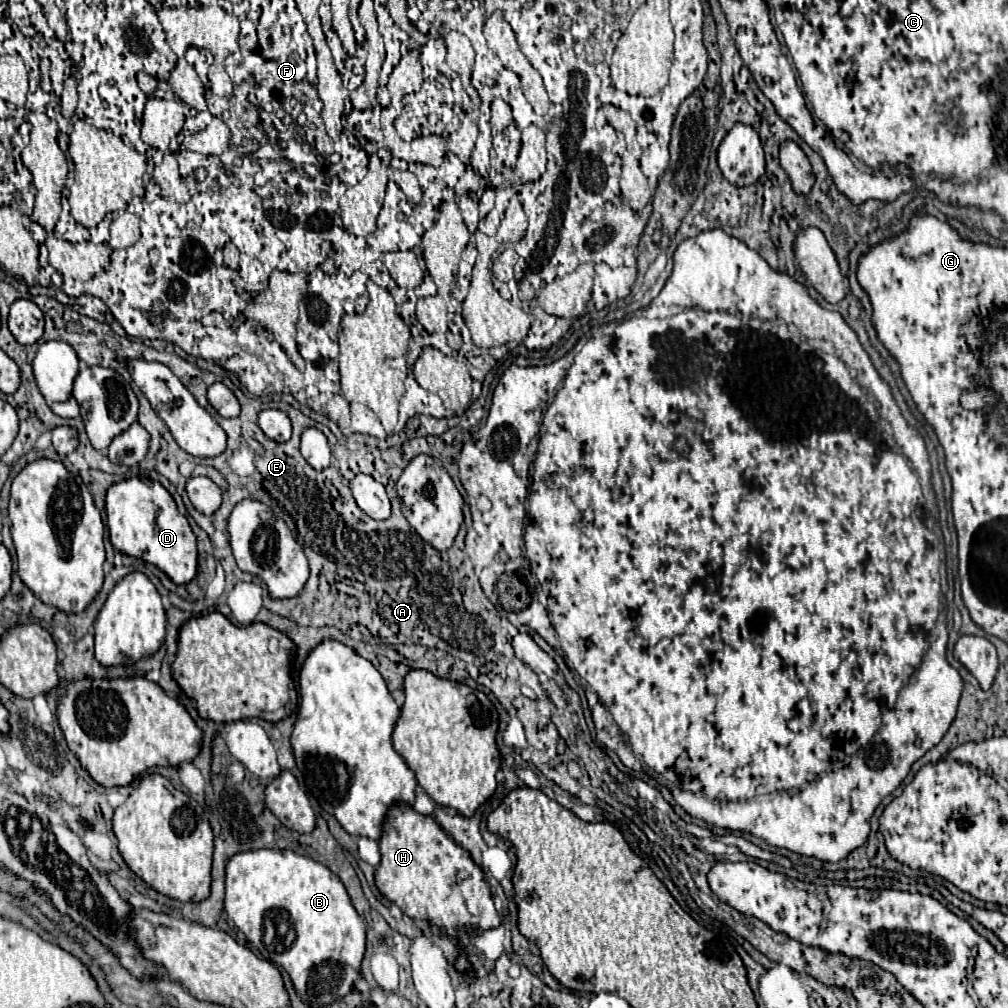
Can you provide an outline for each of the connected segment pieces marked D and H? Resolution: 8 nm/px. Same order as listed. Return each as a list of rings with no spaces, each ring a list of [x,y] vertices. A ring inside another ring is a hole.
[[[128,478],[112,484],[106,494],[106,522],[110,542],[118,552],[158,566],[176,584],[188,584],[196,576],[196,536],[160,482],[146,484],[140,478]]]
[[[394,804],[384,818],[378,844],[382,862],[376,868],[376,886],[406,916],[428,920],[448,936],[456,936],[464,924],[478,930],[500,926],[500,914],[494,908],[486,880],[482,882],[482,868],[472,862],[470,854],[432,816],[418,814],[408,804]]]

